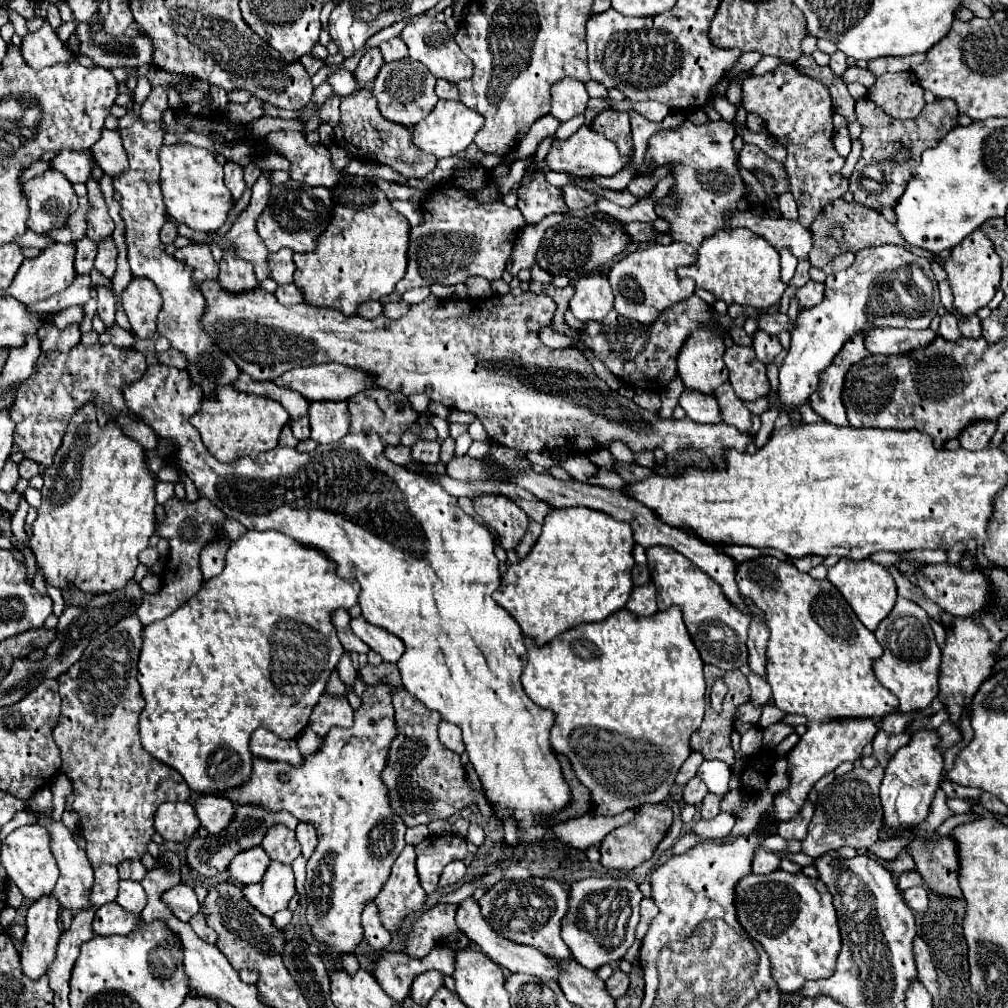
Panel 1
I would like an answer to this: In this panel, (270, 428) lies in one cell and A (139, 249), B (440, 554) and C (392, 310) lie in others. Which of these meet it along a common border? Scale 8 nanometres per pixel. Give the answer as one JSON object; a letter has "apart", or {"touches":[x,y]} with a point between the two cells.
{"A":{"touches":[214,389]},"B":{"touches":[210,451]},"C":"apart"}

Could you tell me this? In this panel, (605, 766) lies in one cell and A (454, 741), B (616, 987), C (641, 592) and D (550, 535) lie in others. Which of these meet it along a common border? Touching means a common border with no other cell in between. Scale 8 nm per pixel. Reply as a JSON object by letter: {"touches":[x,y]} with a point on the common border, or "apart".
{"A":"apart","B":"apart","C":{"touches":[639,614]},"D":{"touches":[571,628]}}

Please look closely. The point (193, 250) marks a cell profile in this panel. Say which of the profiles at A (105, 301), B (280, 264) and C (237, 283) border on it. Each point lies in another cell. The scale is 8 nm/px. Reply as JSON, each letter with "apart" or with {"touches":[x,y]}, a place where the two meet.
{"A":"apart","B":"apart","C":{"touches":[218,270]}}

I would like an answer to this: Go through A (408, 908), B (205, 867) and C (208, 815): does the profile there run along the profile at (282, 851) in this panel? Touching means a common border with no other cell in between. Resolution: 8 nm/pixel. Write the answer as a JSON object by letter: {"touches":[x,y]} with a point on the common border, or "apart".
{"A":"apart","B":{"touches":[275,824]},"C":"apart"}

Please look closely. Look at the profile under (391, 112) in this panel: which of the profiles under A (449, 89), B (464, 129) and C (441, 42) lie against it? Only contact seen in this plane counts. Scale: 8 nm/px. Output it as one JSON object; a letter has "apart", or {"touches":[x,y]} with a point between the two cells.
{"A":{"touches":[434,90]},"B":{"touches":[426,115]},"C":{"touches":[422,64]}}

